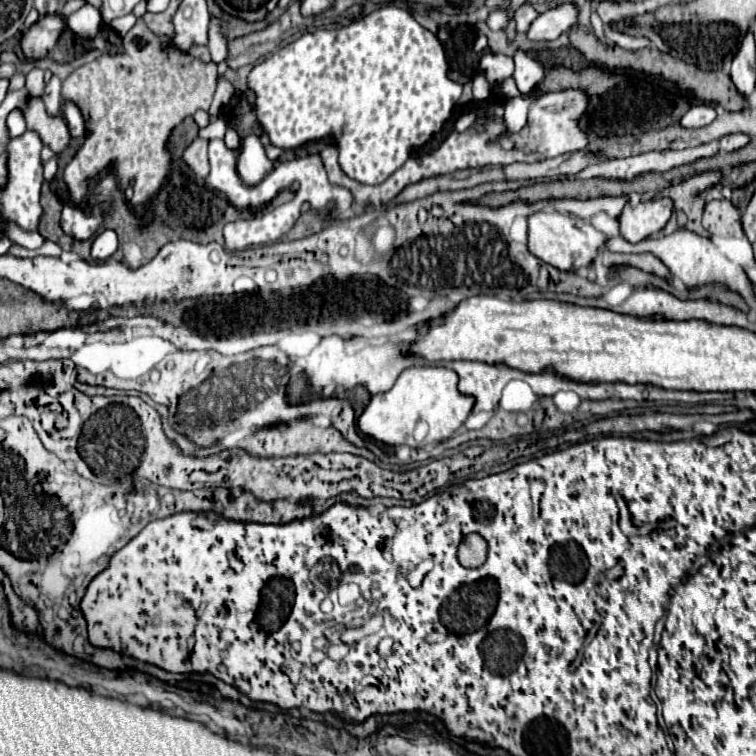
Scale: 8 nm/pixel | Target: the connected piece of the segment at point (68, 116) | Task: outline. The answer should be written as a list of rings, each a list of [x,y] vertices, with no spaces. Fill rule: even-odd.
[[[65,101],[61,105],[61,115],[67,121],[67,127],[71,131],[71,137],[83,137],[85,135],[85,121],[83,121],[77,105],[73,105],[71,101]]]

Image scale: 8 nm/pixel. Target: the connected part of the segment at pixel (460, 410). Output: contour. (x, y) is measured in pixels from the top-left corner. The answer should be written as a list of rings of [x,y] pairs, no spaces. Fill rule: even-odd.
[[[413,365],[399,375],[389,391],[371,397],[369,405],[357,419],[359,431],[387,445],[409,447],[423,447],[425,443],[449,439],[465,423],[475,405],[475,397],[459,393],[457,385],[457,373],[453,373],[451,369]],[[419,421],[425,421],[429,425],[429,431],[421,443],[415,439],[415,427]]]

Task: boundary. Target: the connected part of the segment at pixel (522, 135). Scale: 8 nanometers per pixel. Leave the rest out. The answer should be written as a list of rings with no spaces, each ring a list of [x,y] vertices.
[[[563,89],[563,91],[545,93],[531,107],[527,125],[519,133],[509,135],[501,117],[495,117],[493,121],[489,117],[483,123],[483,131],[479,131],[475,127],[469,127],[463,133],[451,131],[449,137],[435,151],[431,151],[427,155],[421,155],[421,157],[407,159],[407,163],[401,169],[397,169],[381,185],[363,185],[359,181],[353,181],[351,177],[345,177],[345,173],[341,173],[341,167],[339,167],[339,161],[337,161],[339,153],[337,153],[335,145],[325,145],[319,151],[319,155],[321,155],[323,165],[327,169],[329,181],[335,183],[335,185],[347,187],[355,195],[355,203],[361,209],[381,207],[387,201],[391,201],[409,183],[417,183],[417,181],[427,179],[427,177],[445,175],[445,173],[453,173],[453,171],[469,169],[469,167],[509,165],[509,163],[517,163],[517,161],[519,163],[537,163],[537,161],[543,161],[543,159],[549,159],[549,157],[579,151],[587,145],[587,133],[581,129],[581,119],[587,113],[587,107],[589,107],[589,93],[585,89]]]

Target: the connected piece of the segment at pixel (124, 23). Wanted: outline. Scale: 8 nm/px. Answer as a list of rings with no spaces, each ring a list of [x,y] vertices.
[[[133,13],[114,19],[110,27],[120,36],[124,36],[136,23],[137,18]]]

